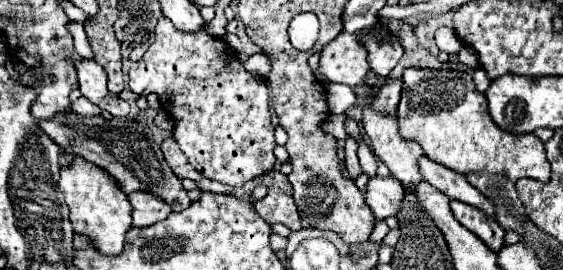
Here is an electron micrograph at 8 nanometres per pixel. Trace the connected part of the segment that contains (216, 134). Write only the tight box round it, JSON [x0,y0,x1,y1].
[130,17,274,187]

